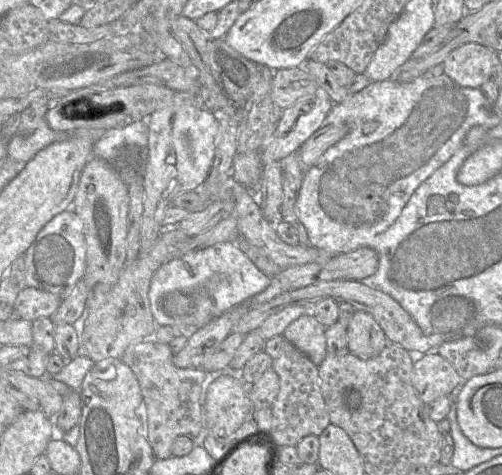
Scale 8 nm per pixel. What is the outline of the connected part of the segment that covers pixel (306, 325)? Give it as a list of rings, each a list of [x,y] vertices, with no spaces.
[[[308,313],[293,321],[282,335],[319,367],[326,357],[325,332],[326,328]]]

